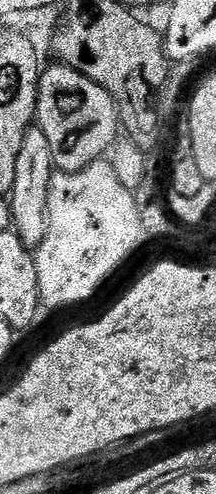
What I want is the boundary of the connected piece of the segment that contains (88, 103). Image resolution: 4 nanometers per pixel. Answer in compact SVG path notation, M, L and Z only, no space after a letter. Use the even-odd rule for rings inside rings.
M52 62L39 73L35 119L46 134L59 173L74 174L101 159L120 132L117 103L109 92L71 66L59 62Z

